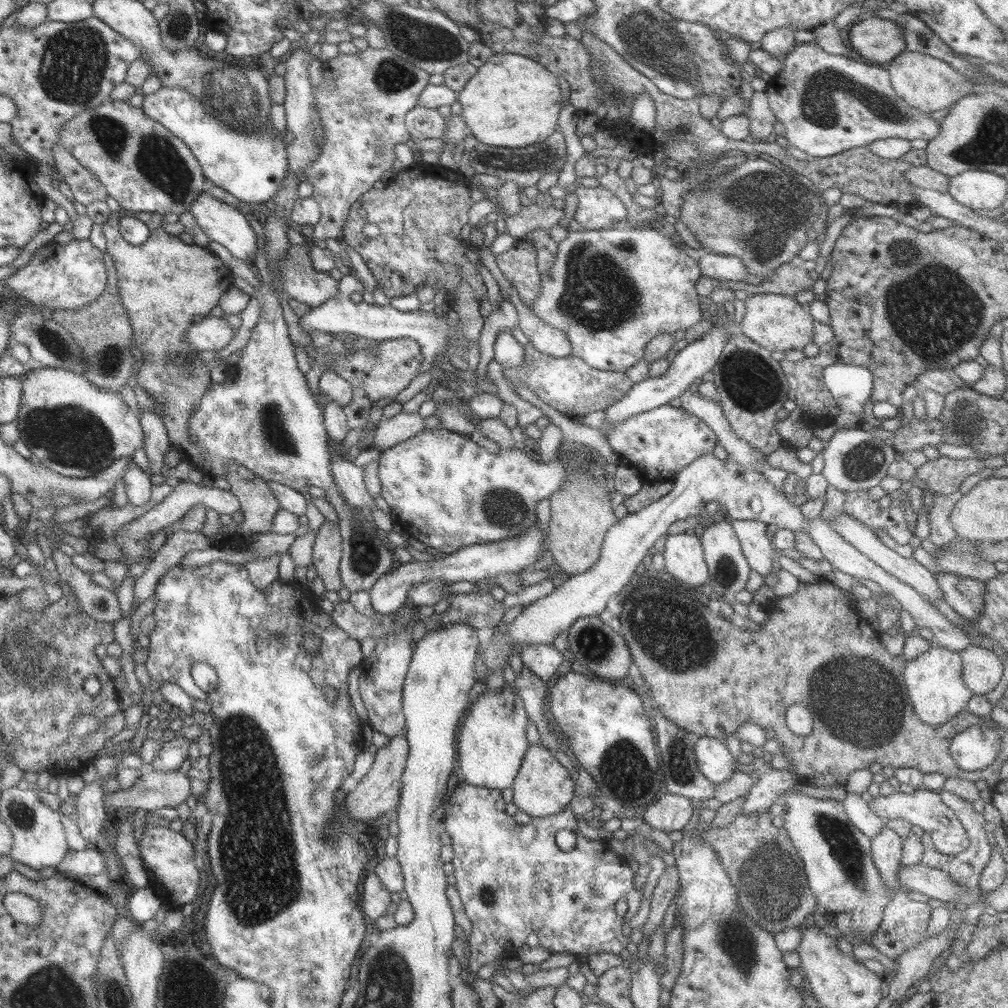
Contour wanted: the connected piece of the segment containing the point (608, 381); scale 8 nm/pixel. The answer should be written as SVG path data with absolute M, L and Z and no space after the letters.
M529 343L523 346L521 366L507 370L506 378L512 383L525 383L525 387L545 406L551 406L557 412L571 416L584 416L589 412L605 410L607 406L611 406L613 402L617 402L619 398L625 396L632 385L624 371L595 370L573 355L553 358L537 352Z

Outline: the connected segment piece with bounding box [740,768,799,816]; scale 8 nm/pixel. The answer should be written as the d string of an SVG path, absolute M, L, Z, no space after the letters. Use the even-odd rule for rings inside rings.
M769 768L764 771L755 784L751 785L743 804L740 814L757 814L767 811L775 800L787 792L794 784L799 783L798 776L791 770L775 770Z

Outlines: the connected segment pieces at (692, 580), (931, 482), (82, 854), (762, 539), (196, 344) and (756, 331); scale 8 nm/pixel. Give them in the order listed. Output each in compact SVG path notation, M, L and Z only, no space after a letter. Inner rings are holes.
M697 533L667 535L665 548L661 553L665 572L681 584L691 586L697 592L708 580Z
M939 455L917 466L915 475L925 484L927 491L939 496L949 495L957 492L961 481L978 473L986 463L987 461L974 455L963 460Z
M88 845L83 850L69 850L56 866L57 872L67 878L91 876L105 870L105 858L98 845Z
M731 520L731 531L738 541L741 555L744 557L748 568L756 572L760 577L771 578L775 570L775 553L774 548L769 544L769 533L766 531L766 525L753 520Z
M205 316L200 322L191 323L185 336L193 350L215 352L227 346L234 334L223 318Z
M752 294L744 299L745 314L737 324L737 331L743 333L756 345L768 351L802 350L811 341L813 320L808 311L793 297L779 294Z

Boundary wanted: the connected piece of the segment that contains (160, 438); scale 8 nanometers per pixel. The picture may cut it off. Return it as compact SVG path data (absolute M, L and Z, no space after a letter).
M138 410L138 421L143 434L143 452L147 457L151 475L159 474L163 464L163 454L169 448L166 428L162 418L149 410Z

